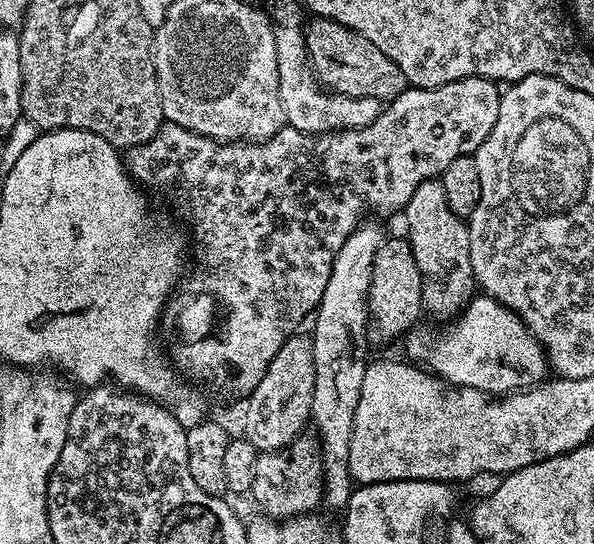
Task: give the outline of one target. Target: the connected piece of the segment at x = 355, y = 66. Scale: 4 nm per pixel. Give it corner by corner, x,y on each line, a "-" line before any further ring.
313,18
304,32
304,44
308,46
308,62
312,64
317,83
337,95
391,101
410,86
402,69
398,69
398,65
390,61
374,41
366,41
366,37
354,29
335,23
333,19

